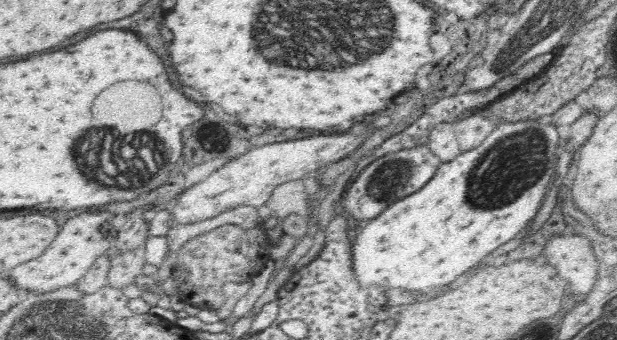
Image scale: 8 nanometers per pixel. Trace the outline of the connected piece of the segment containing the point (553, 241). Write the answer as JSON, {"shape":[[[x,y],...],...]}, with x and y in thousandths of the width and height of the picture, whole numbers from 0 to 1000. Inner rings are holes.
{"shape":[[[937,688],[893,694],[878,729],[890,776],[896,776],[922,829],[958,824],[969,806],[966,747],[959,726],[961,706]]]}

